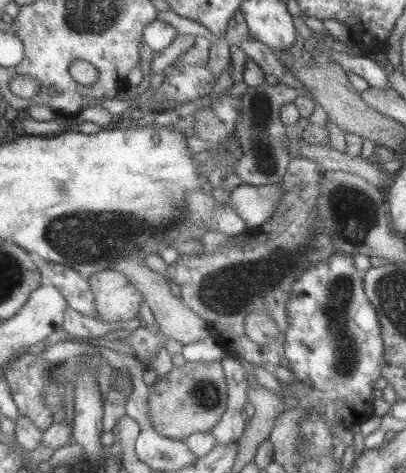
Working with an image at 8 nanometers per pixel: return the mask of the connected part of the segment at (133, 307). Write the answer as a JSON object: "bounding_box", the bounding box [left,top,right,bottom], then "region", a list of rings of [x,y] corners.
{"bounding_box":[88,267,143,321],"region":[[[112,267],[105,268],[92,273],[88,283],[95,297],[95,313],[99,321],[129,321],[139,313],[143,296],[121,272]]]}

